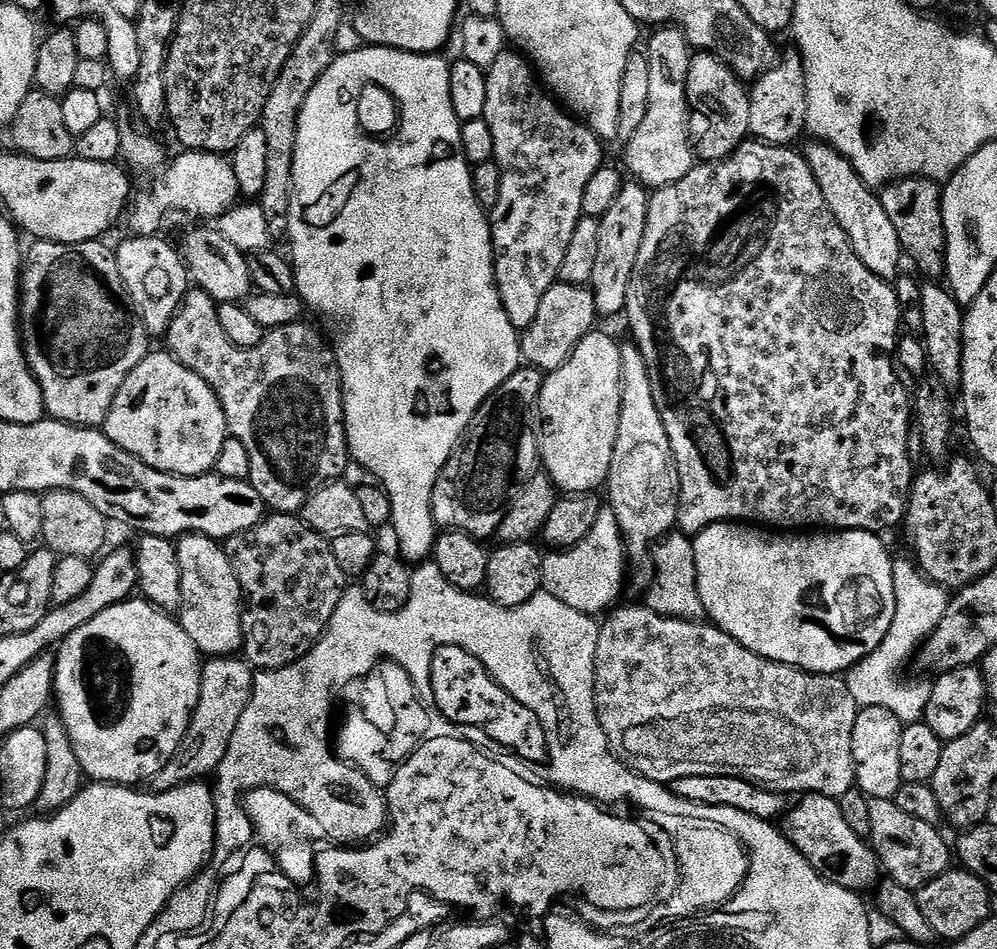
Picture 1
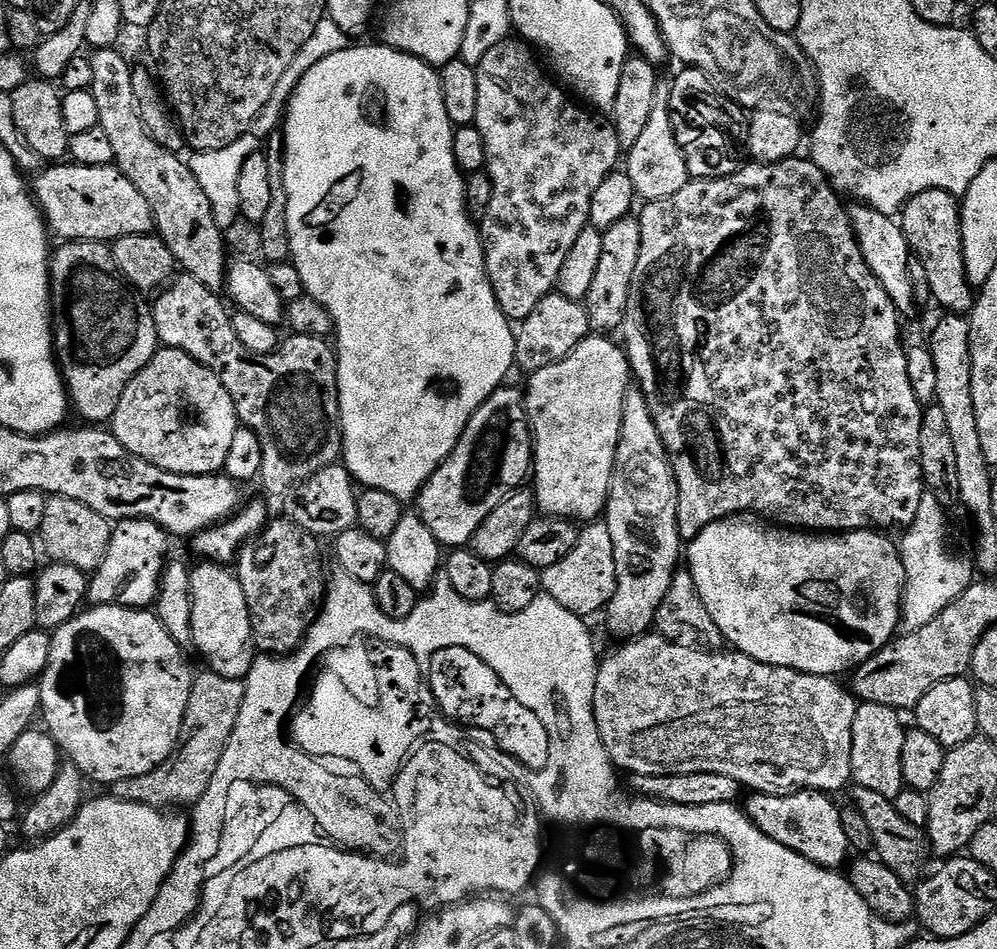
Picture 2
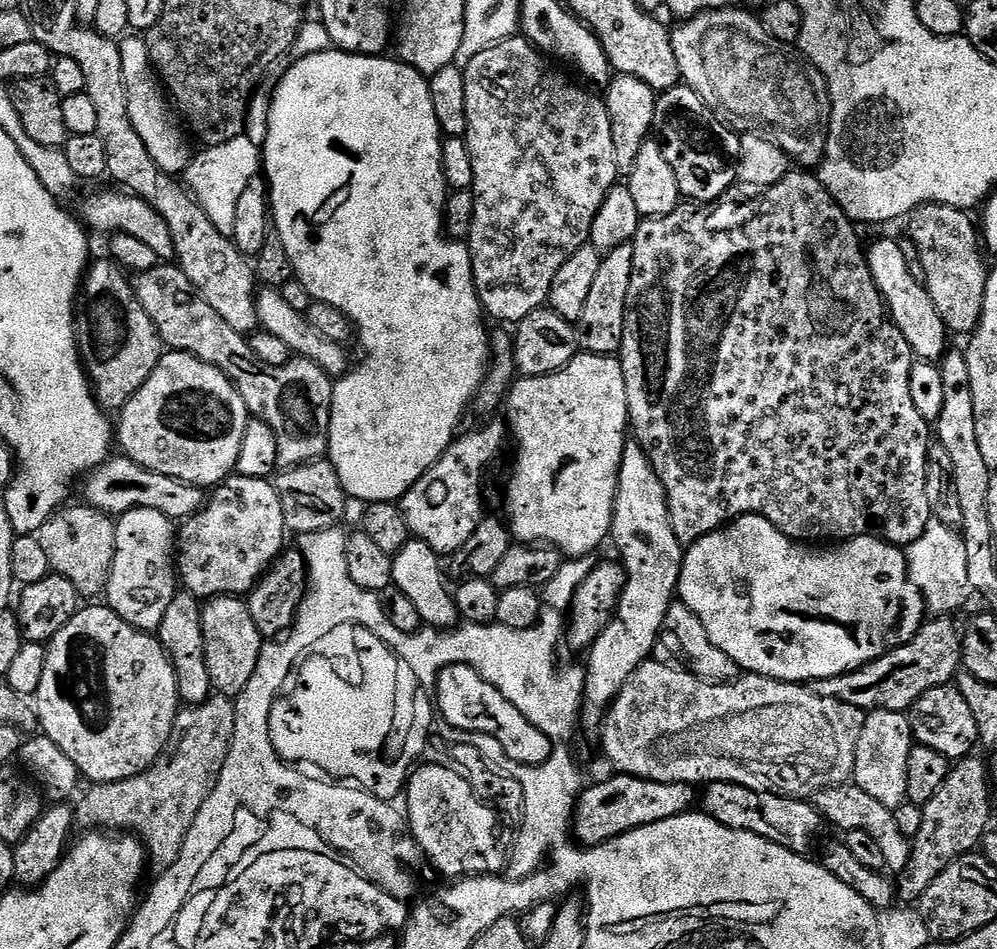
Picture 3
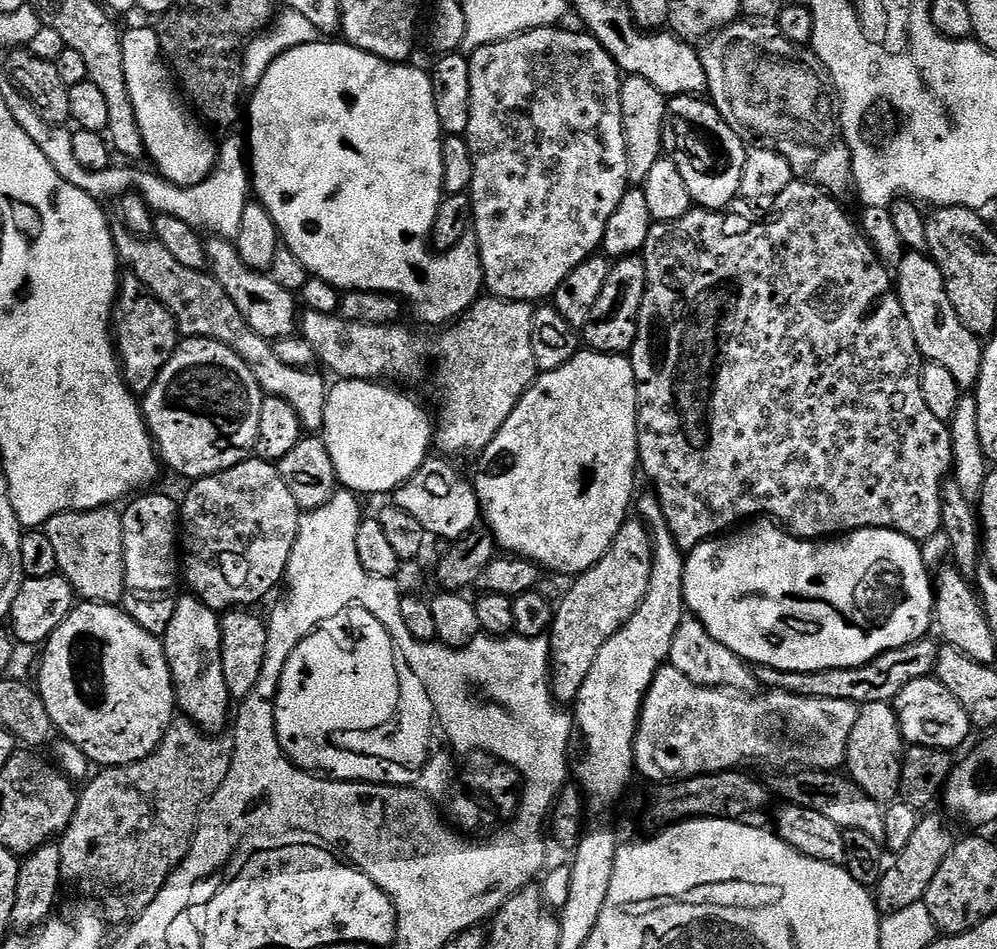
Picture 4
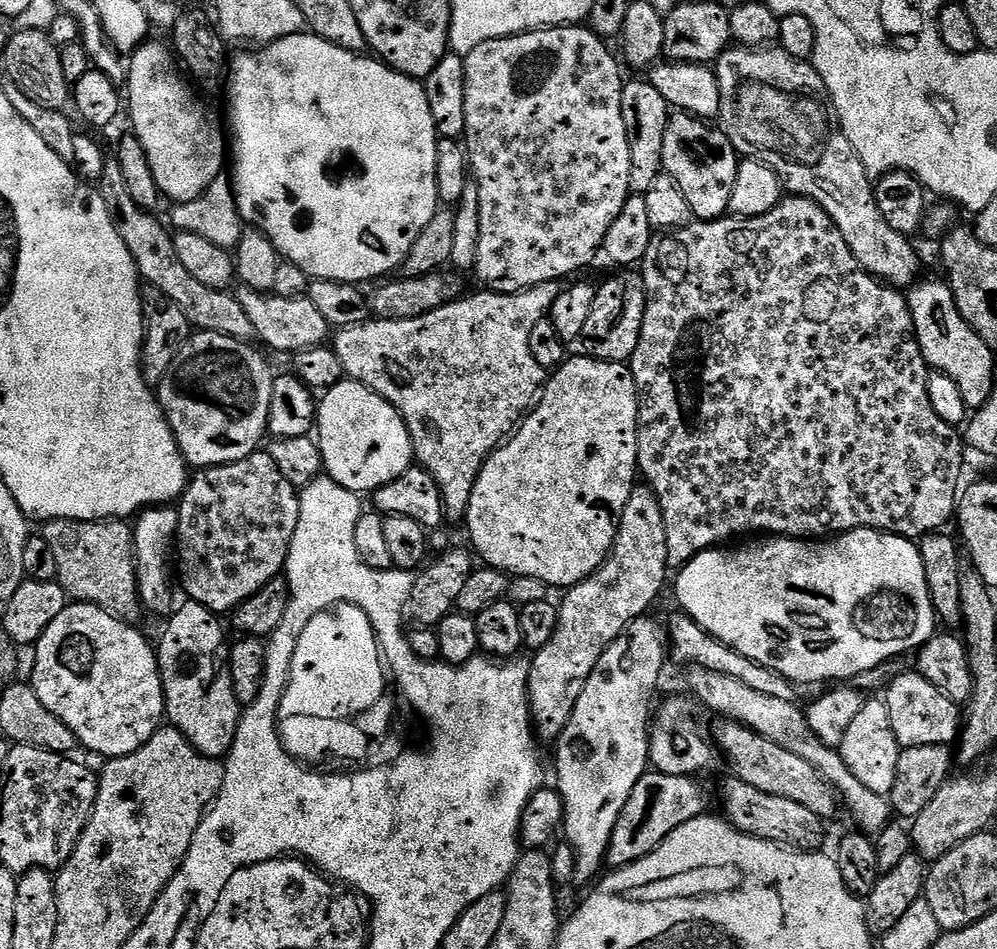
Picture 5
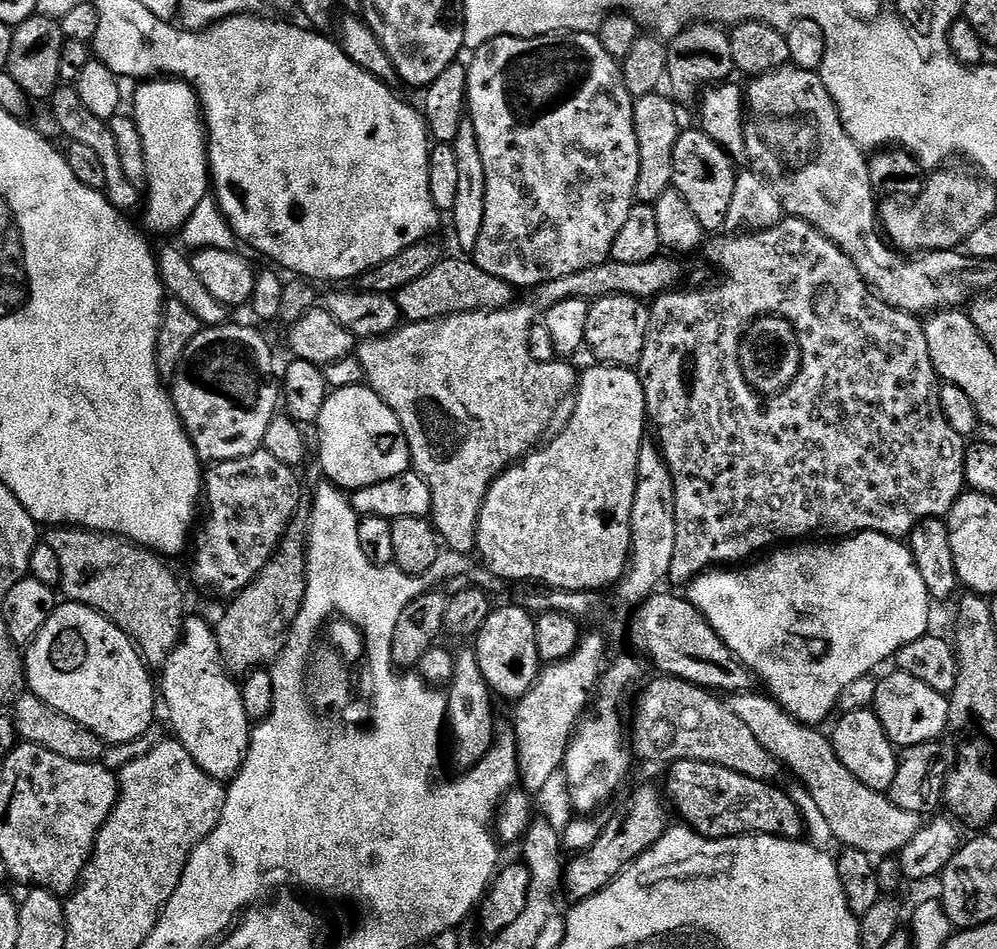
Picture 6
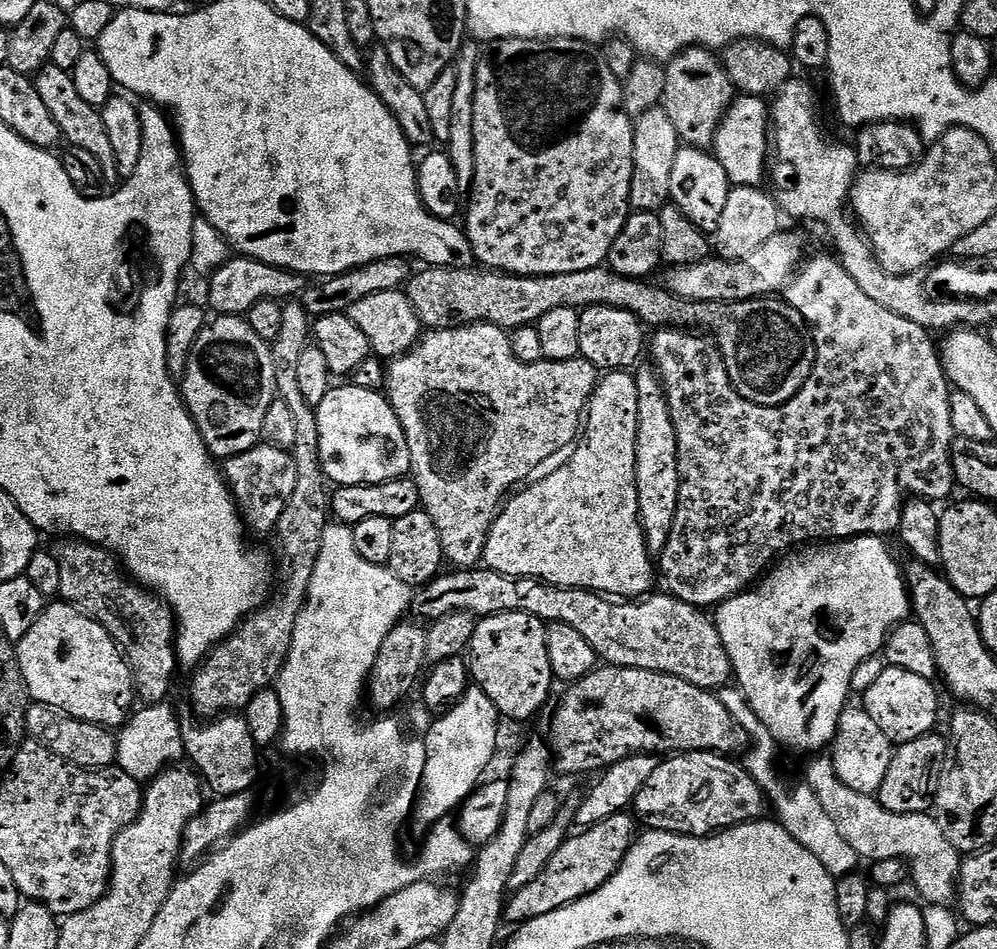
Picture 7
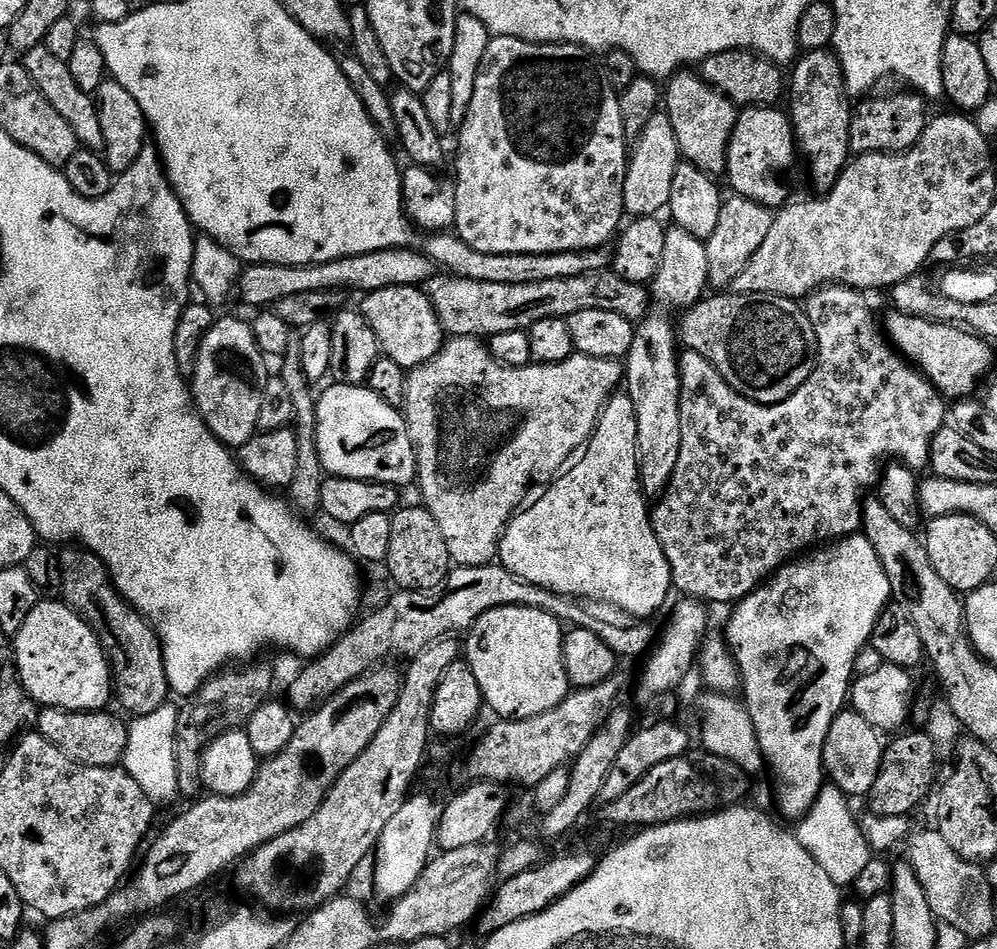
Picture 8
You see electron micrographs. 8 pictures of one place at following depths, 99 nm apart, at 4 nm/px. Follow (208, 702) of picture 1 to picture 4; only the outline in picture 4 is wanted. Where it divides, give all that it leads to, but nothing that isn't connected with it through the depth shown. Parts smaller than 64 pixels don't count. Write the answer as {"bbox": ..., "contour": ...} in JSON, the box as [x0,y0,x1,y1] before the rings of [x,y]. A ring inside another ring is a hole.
{"bbox":[58,718,232,926],"contour":[[[176,718],[173,719],[172,725],[166,730],[160,745],[149,756],[133,764],[123,764],[121,768],[104,768],[98,778],[85,783],[76,801],[74,818],[58,840],[61,881],[73,880],[74,883],[81,884],[86,891],[93,892],[100,899],[101,906],[104,907],[105,913],[103,912],[103,915],[109,921],[112,919],[114,923],[120,924],[119,926],[127,925],[133,918],[142,915],[146,910],[146,906],[150,906],[150,902],[154,902],[154,898],[158,898],[158,890],[162,890],[162,886],[166,886],[170,874],[187,858],[192,845],[192,837],[196,834],[196,825],[200,813],[205,811],[208,799],[220,789],[222,782],[226,782],[226,774],[230,774],[232,740],[228,738],[226,740],[220,739],[224,738],[216,734],[206,734],[196,724],[191,724],[189,720]]]}

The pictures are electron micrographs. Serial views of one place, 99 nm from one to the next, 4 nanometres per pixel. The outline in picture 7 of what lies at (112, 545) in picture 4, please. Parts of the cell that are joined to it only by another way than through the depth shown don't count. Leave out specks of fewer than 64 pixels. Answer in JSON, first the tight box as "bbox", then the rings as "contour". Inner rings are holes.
{"bbox":[54,538,178,705],"contour":[[[64,538],[60,545],[55,545],[54,551],[58,558],[58,574],[62,577],[59,599],[85,612],[112,635],[132,671],[132,682],[139,699],[141,696],[149,705],[167,701],[178,669],[178,629],[168,601],[133,582],[107,548],[92,544],[89,540]]]}

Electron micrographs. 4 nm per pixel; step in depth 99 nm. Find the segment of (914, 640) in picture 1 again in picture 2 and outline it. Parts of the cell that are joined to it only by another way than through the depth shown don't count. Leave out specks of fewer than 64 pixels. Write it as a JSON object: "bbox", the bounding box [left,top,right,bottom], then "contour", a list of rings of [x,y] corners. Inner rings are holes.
{"bbox":[898,489,974,631],"contour":[[[925,489],[918,504],[914,522],[905,527],[902,540],[898,542],[900,560],[903,562],[904,591],[901,593],[901,623],[905,631],[916,631],[927,622],[932,622],[949,605],[974,582],[973,565],[954,554],[948,542],[948,522],[943,504],[938,502],[932,491]]]}

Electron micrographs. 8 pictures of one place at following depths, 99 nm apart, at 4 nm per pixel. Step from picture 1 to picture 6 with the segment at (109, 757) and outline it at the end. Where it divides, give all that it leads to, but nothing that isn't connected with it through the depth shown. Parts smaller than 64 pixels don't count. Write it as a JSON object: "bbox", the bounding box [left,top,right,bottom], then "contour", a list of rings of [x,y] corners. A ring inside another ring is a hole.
{"bbox":[24,602,158,745],"contour":[[[71,602],[57,606],[54,614],[50,614],[46,626],[42,626],[31,644],[27,645],[24,666],[26,684],[31,695],[66,714],[66,718],[82,722],[86,730],[94,730],[94,734],[98,734],[105,745],[134,742],[152,732],[156,704],[158,708],[157,681],[129,636],[93,608]]]}

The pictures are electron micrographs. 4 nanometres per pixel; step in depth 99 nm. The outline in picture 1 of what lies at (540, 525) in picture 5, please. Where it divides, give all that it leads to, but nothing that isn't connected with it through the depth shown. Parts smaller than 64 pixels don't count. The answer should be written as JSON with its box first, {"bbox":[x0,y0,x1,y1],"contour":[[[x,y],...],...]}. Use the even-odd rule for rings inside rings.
{"bbox":[538,330,626,494],"contour":[[[593,330],[589,332],[586,338],[582,338],[582,342],[578,342],[578,346],[570,354],[568,361],[562,366],[558,366],[558,370],[554,370],[545,375],[544,385],[540,391],[538,420],[540,416],[541,422],[544,423],[544,433],[541,431],[538,436],[538,456],[539,459],[544,459],[543,471],[549,476],[557,489],[564,494],[592,494],[597,490],[603,489],[608,479],[610,462],[614,458],[614,442],[618,442],[618,422],[620,421],[620,407],[622,406],[622,394],[624,393],[626,371],[624,372],[624,360],[620,357],[620,348],[616,345],[615,338],[607,336],[606,333],[600,331],[601,330]]]}

